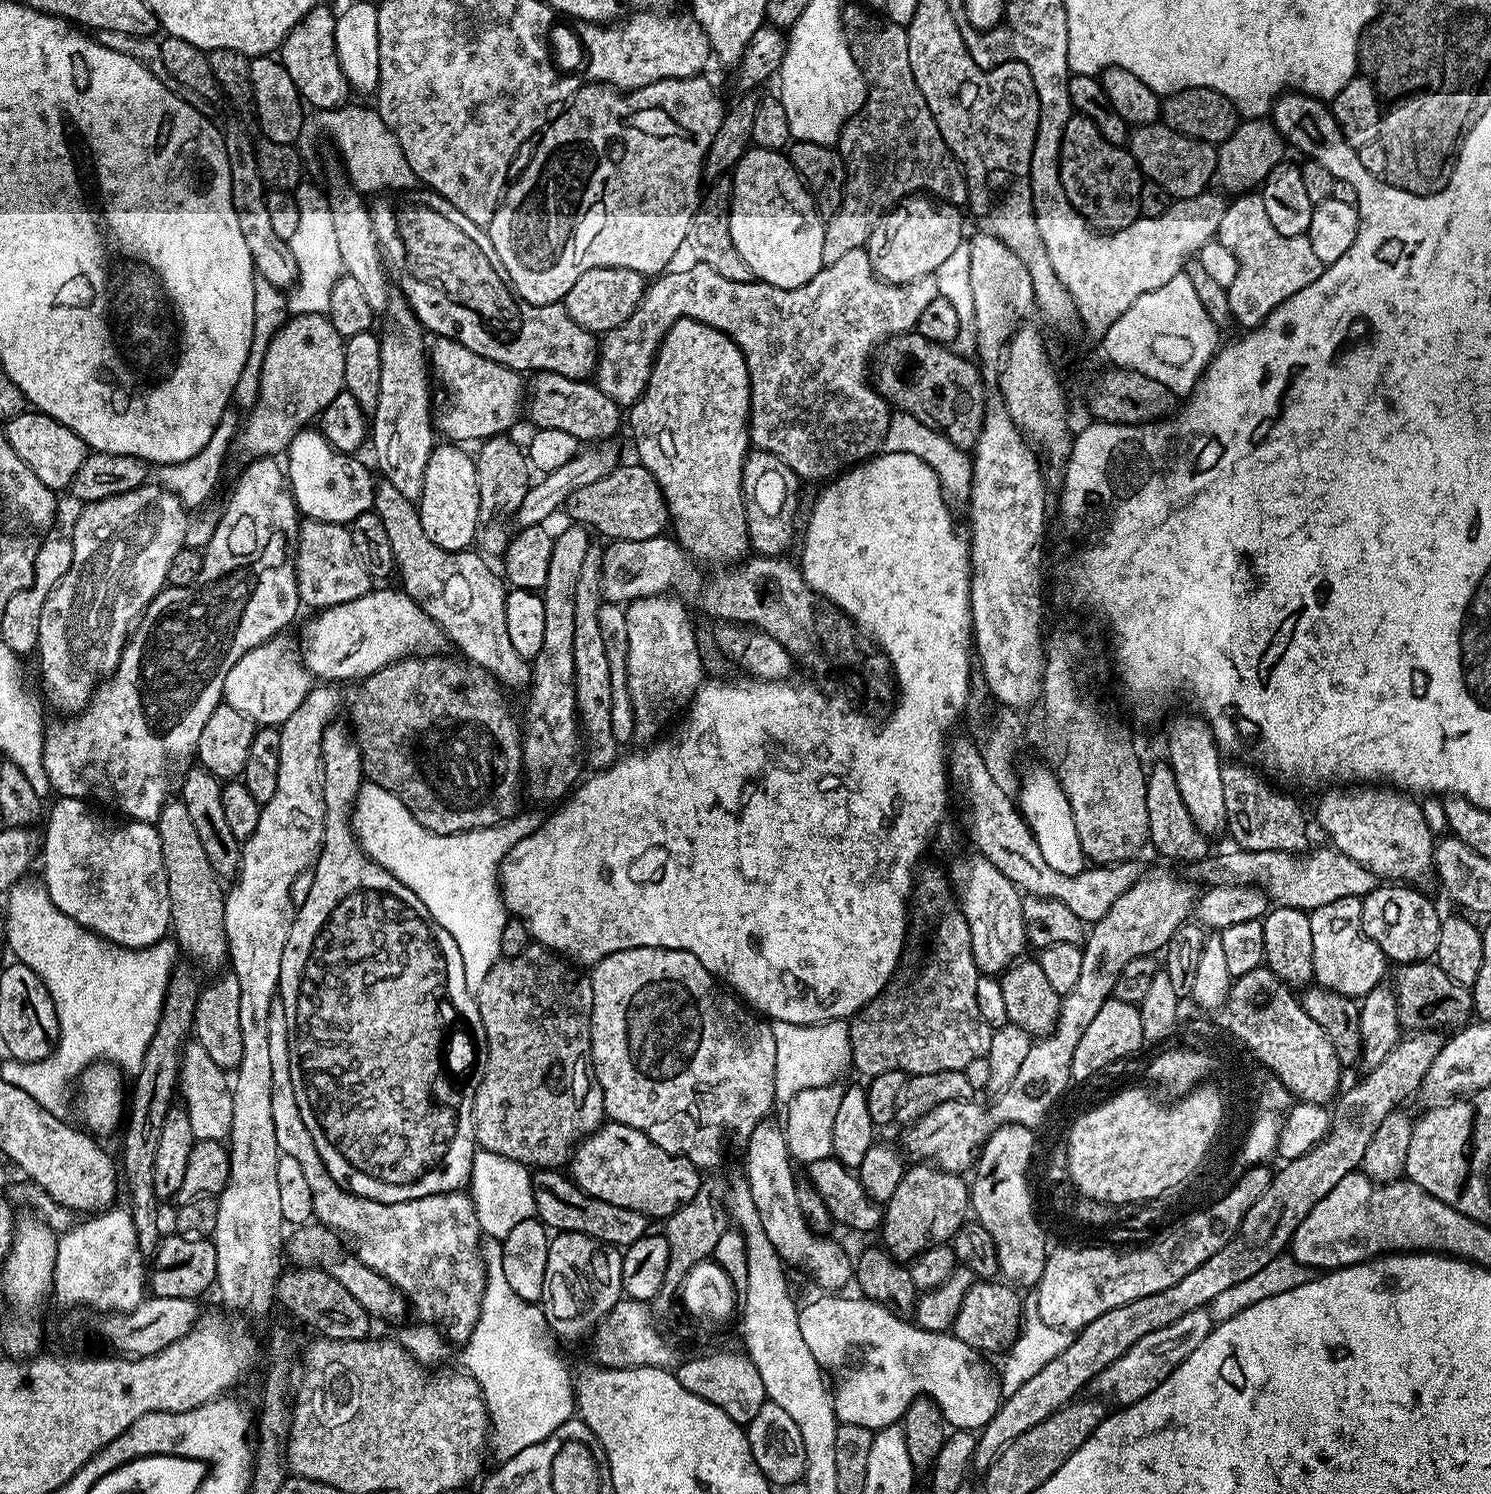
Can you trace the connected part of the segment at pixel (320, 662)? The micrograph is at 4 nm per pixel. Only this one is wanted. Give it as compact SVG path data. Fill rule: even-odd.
M377 587L375 590L369 590L366 595L362 598L354 598L350 602L342 602L338 606L333 608L325 608L323 610L317 611L315 613L316 621L308 628L308 641L304 644L304 656L302 652L302 663L309 672L312 673L313 677L322 679L324 682L336 682L332 680L353 680L353 682L359 682L364 679L364 677L374 674L378 670L382 670L386 666L390 666L394 662L399 660L404 660L407 656L418 656L421 654L440 654L445 651L444 644L446 648L446 637L444 631L436 625L436 620L430 618L430 614L426 614L426 610L422 610L422 606L418 606L418 602L414 602L408 597L406 593L402 590L397 590L396 592L392 588L380 588Z

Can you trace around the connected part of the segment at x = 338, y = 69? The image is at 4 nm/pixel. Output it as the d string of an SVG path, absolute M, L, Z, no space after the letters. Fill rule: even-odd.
M327 6L310 10L306 18L302 18L290 30L284 43L278 49L278 59L290 74L294 86L300 92L300 99L305 105L313 104L316 110L331 110L341 107L350 96L348 80L342 74L342 66L338 62L334 30L336 16Z

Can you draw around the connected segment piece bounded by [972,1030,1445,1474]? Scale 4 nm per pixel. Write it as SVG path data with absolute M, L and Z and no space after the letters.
M1416 1030L1405 1035L1378 1062L1378 1066L1367 1069L1364 1077L1353 1088L1339 1093L1335 1101L1336 1109L1332 1108L1331 1124L1328 1132L1312 1149L1287 1161L1285 1168L1276 1168L1270 1186L1266 1186L1266 1194L1246 1210L1246 1218L1238 1226L1238 1230L1214 1254L1206 1258L1198 1270L1190 1270L1182 1282L1170 1286L1166 1290L1158 1290L1158 1294L1146 1294L1146 1298L1134 1298L1134 1302L1126 1302L1114 1310L1106 1310L1094 1322L1073 1337L1070 1346L1062 1351L1058 1357L1051 1359L1042 1370L1028 1379L1014 1395L1005 1399L994 1418L990 1418L988 1425L976 1437L976 1449L972 1459L972 1468L983 1474L996 1461L998 1454L1018 1438L1018 1434L1026 1434L1030 1426L1038 1426L1050 1414L1054 1414L1065 1404L1071 1404L1081 1395L1084 1387L1095 1381L1096 1375L1106 1366L1110 1366L1122 1354L1130 1350L1136 1342L1146 1338L1146 1334L1154 1334L1154 1330L1162 1330L1178 1318L1190 1314L1196 1308L1211 1305L1222 1290L1230 1290L1230 1286L1238 1286L1246 1278L1258 1274L1262 1266L1267 1266L1278 1255L1281 1255L1291 1245L1292 1236L1298 1226L1346 1178L1346 1174L1357 1171L1361 1167L1366 1149L1382 1120L1388 1114L1399 1109L1407 1096L1425 1087L1428 1071L1438 1054L1444 1048L1445 1037L1436 1030Z

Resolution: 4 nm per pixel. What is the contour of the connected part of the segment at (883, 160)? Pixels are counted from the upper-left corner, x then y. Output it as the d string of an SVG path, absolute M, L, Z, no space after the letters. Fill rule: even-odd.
M845 3L842 9L844 37L848 43L854 62L864 73L866 95L864 105L844 123L838 141L838 151L844 160L846 182L842 206L833 216L827 217L822 238L822 262L824 265L838 262L846 253L855 248L864 248L868 243L874 226L896 203L913 194L931 194L947 203L957 206L967 205L968 184L964 181L964 172L960 163L952 156L948 143L942 138L922 90L914 82L910 70L908 53L908 29L905 25L885 20L879 14L873 14L867 7Z

